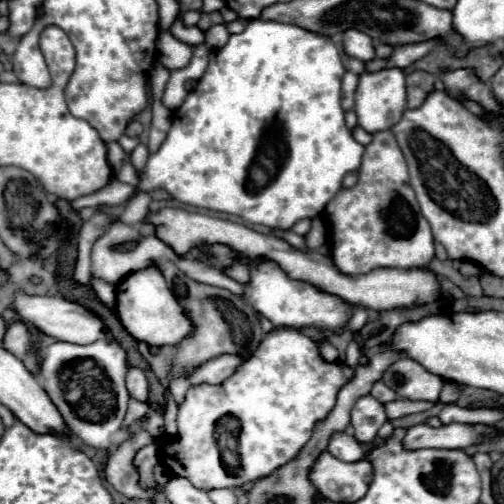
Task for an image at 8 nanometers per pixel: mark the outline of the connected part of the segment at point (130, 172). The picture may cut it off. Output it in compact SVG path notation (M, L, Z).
M127 161L121 169L119 169L119 173L117 173L117 179L119 181L123 181L123 183L129 183L129 185L133 185L133 187L137 187L139 185L139 177L137 177L137 171L133 169L133 165Z

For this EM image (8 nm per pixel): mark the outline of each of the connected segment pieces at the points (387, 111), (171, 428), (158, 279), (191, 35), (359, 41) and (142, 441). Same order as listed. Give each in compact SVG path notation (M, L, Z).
M383 69L377 73L361 73L359 87L355 93L355 113L359 127L363 127L367 133L379 133L385 129L391 129L399 123L403 111L407 105L405 97L405 73L403 69Z
M167 387L165 389L165 409L163 409L163 418L166 428L166 435L169 438L177 436L178 427L177 427L177 413L178 407L174 401L174 398Z
M147 267L135 273L129 273L115 285L117 305L115 311L123 327L137 339L149 345L179 345L185 337L191 335L193 321L185 315L183 307L177 303L175 295L167 289L163 275L155 267Z
M179 13L179 17L173 21L173 25L169 27L169 33L171 33L175 39L179 39L179 41L191 45L191 47L205 43L205 33L203 33L199 27L187 27L187 25L183 25L181 13Z
M349 29L343 33L343 47L345 47L347 55L357 57L361 61L375 59L375 49L373 49L369 35L365 35L359 29Z
M135 421L127 431L133 433L135 437L129 439L129 441L123 441L117 451L109 457L107 461L107 467L105 467L105 477L107 481L113 485L115 491L119 491L121 495L129 497L129 499L149 499L153 493L151 491L143 491L137 481L139 481L139 475L137 475L137 469L133 467L133 455L147 443L151 443L151 435L141 431L139 427L139 421Z

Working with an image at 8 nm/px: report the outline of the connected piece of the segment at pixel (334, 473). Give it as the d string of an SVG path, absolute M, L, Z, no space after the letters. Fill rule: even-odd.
M323 451L309 469L309 481L327 499L353 503L361 499L369 487L371 465L367 461L345 463L329 451Z

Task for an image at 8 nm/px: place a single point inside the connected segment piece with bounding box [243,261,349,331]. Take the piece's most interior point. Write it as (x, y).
(286, 303)

